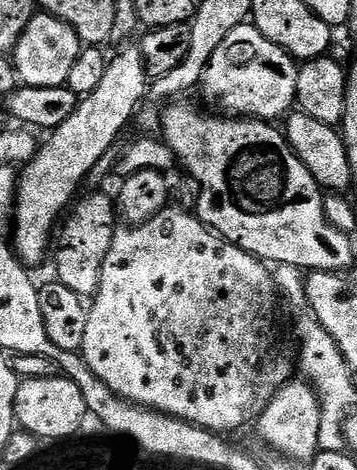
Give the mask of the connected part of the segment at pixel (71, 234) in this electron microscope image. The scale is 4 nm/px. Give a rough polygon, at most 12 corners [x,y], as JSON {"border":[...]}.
{"border":[[86,195],[69,208],[53,252],[57,282],[98,291],[116,203]]}

